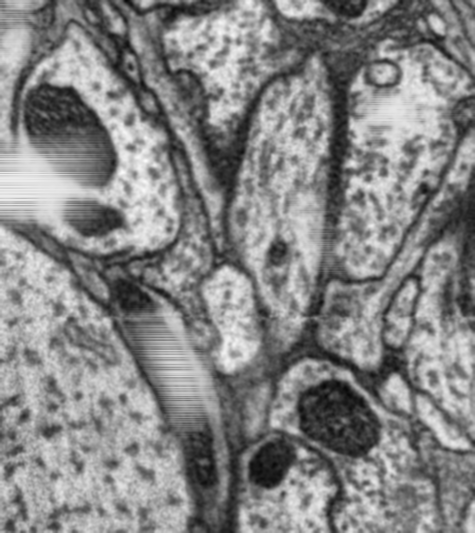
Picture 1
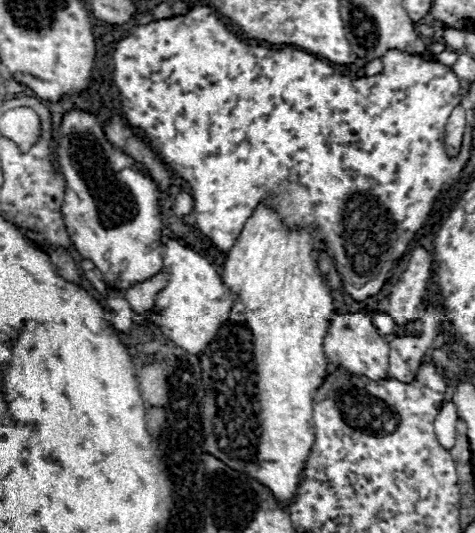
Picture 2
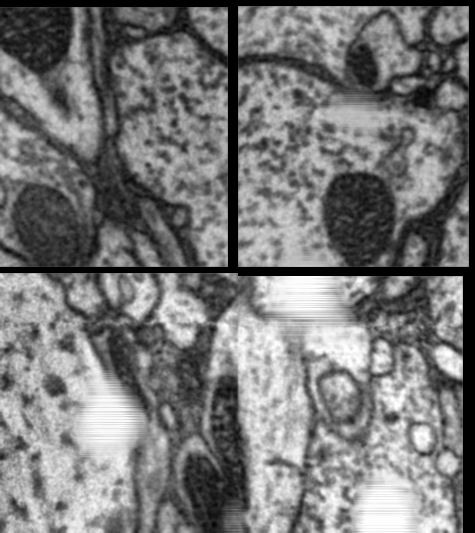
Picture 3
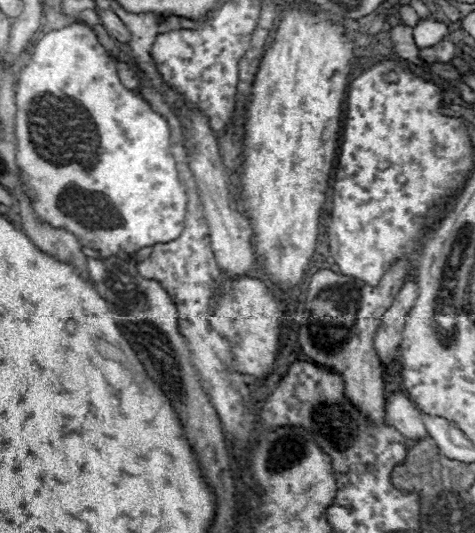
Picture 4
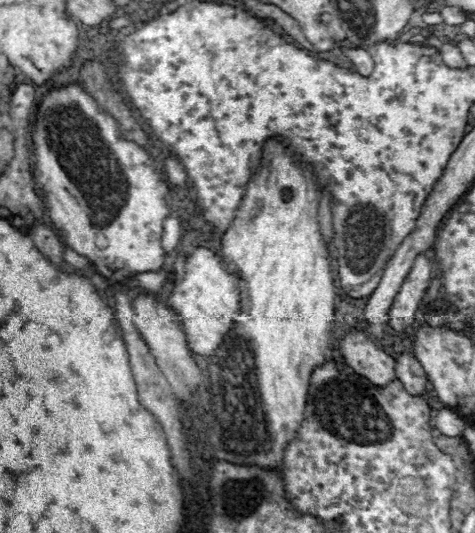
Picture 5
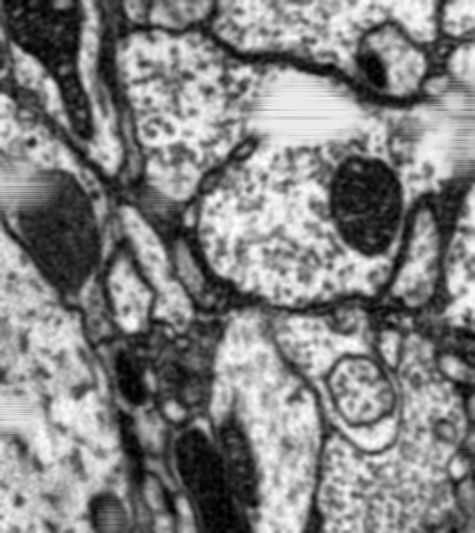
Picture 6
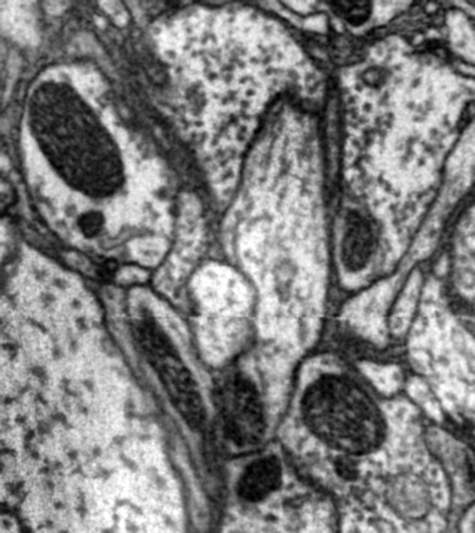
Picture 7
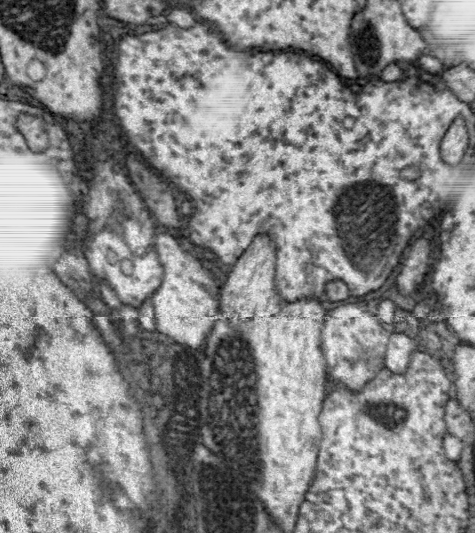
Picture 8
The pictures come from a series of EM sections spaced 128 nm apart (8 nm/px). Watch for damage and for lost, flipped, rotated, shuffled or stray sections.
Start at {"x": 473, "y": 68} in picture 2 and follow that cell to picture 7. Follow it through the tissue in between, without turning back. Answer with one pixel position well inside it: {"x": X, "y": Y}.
{"x": 464, "y": 42}

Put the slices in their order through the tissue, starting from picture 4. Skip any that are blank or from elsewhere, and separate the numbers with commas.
4, 1, 7, 5, 2, 8, 3, 6

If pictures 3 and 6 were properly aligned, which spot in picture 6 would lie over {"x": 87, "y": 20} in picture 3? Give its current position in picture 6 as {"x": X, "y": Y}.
{"x": 97, "y": 14}

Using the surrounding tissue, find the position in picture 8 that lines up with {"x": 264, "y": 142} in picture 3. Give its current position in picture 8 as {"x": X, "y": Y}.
{"x": 270, "y": 136}

